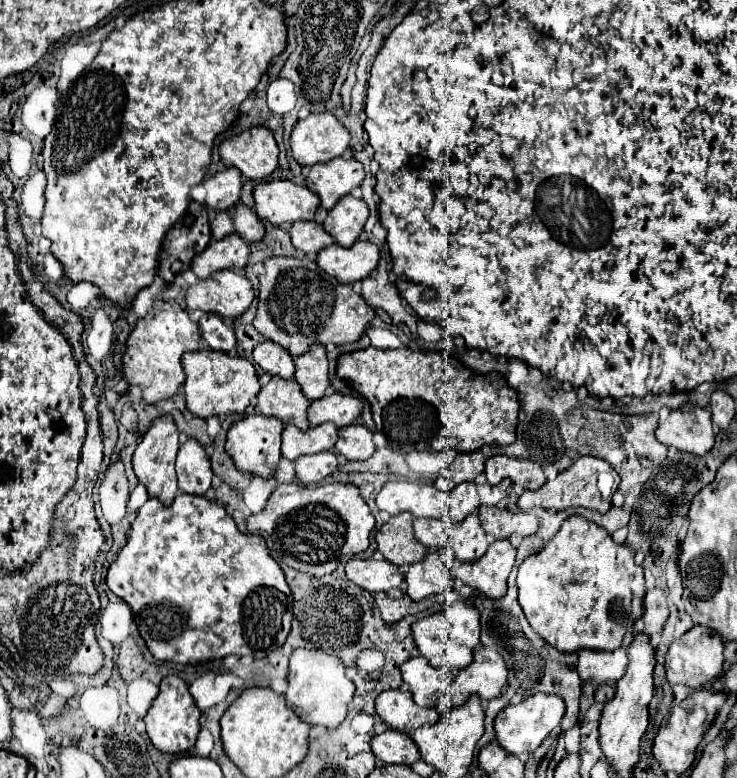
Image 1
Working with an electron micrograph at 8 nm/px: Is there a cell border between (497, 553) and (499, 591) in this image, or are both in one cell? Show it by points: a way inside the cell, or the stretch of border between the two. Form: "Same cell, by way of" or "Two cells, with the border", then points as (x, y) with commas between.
Same cell, by way of (499, 572)

